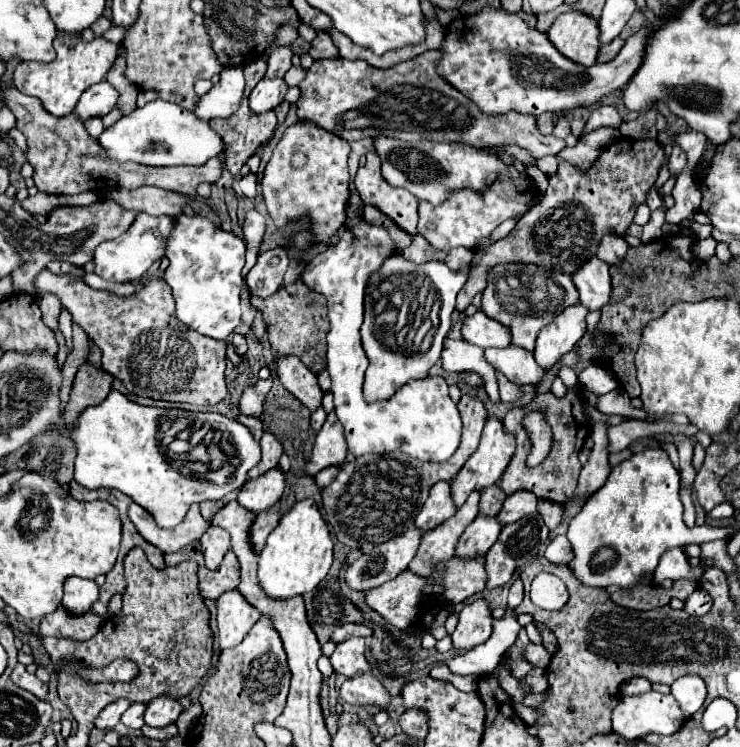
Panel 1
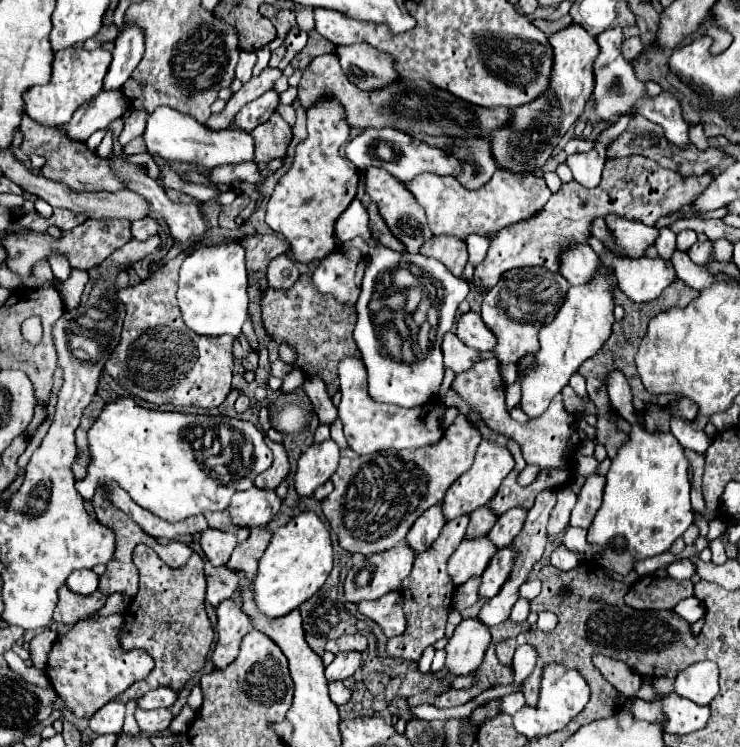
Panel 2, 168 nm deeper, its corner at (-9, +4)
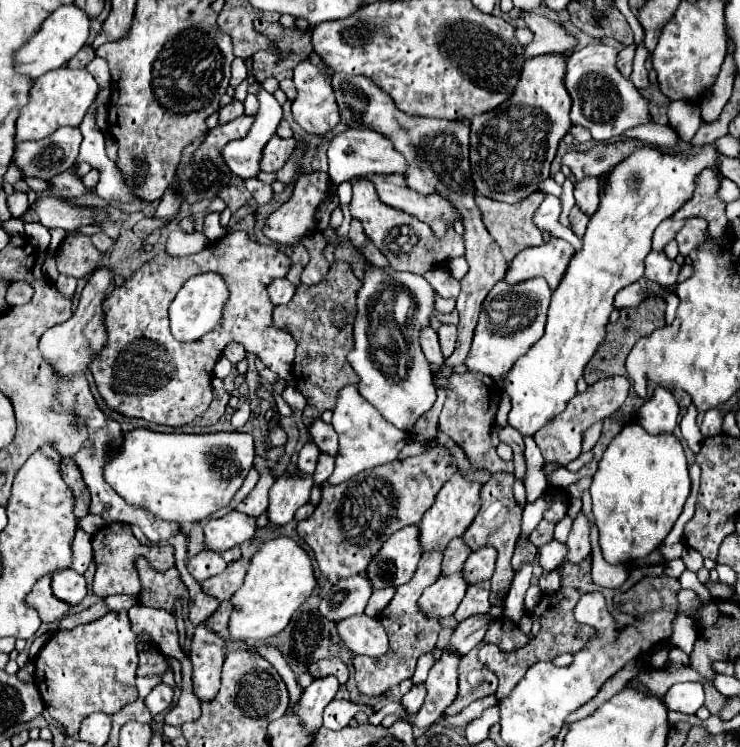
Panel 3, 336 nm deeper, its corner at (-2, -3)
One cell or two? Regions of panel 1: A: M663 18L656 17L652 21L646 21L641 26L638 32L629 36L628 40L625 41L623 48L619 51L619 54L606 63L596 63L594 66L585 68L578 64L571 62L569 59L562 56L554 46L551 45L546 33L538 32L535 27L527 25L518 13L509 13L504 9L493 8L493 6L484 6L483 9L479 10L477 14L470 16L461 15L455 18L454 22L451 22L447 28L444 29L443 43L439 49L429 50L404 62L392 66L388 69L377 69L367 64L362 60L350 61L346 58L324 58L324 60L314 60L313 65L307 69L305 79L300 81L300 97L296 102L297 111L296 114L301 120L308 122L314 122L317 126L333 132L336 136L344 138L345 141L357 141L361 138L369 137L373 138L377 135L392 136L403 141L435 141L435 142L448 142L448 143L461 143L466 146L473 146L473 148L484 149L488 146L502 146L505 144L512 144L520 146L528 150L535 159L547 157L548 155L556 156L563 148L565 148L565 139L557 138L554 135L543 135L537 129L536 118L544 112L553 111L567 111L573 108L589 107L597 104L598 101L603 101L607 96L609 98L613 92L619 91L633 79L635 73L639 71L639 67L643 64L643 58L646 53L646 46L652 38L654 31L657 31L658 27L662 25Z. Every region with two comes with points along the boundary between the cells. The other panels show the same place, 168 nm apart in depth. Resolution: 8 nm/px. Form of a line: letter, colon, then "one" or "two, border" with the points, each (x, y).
A: two, border (437, 50), (440, 55), (435, 70), (482, 112), (496, 116), (513, 111), (534, 117)

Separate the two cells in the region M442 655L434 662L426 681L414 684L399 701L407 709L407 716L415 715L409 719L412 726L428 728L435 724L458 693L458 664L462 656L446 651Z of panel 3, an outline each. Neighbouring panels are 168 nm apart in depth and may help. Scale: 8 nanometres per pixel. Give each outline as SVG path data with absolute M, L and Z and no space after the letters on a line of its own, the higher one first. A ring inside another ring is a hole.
M446 651L442 655L434 662L424 682L426 696L419 712L409 719L412 726L428 728L435 724L458 693L458 664L462 656Z
M424 683L414 684L408 693L402 695L399 703L407 709L407 716L413 716L419 712L419 708L423 705L425 696L426 688Z

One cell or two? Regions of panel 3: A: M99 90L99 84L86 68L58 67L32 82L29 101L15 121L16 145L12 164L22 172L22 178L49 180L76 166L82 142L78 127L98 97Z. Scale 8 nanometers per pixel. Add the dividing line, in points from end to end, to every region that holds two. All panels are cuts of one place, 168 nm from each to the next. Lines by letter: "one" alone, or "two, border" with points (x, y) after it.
A: two, border (77, 128), (75, 126), (63, 126), (46, 136), (16, 143)

